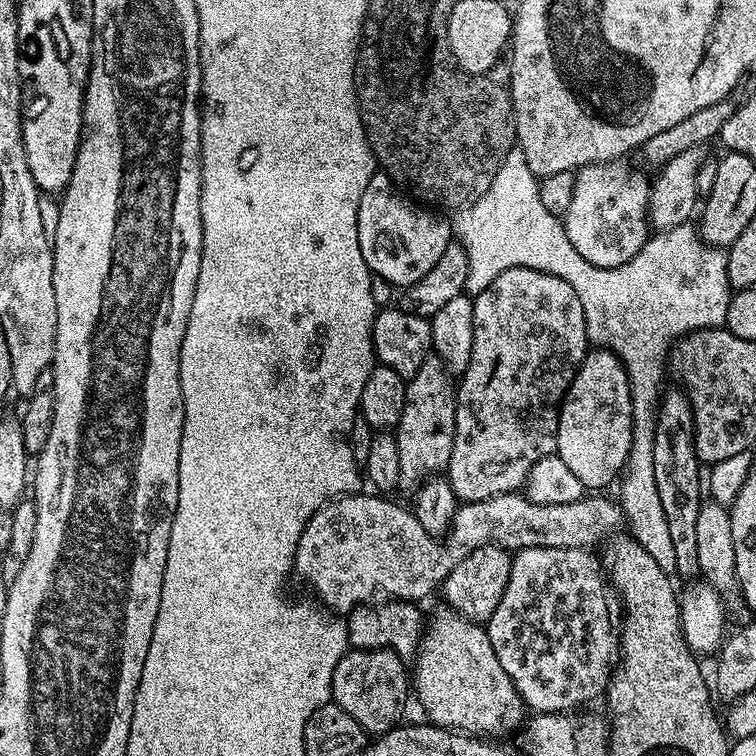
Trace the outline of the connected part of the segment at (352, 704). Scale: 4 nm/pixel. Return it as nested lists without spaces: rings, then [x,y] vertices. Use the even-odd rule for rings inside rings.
[[[352,648],[344,653],[338,666],[334,666],[332,700],[346,710],[346,714],[350,714],[350,718],[354,718],[365,732],[386,733],[405,719],[404,707],[408,704],[408,696],[410,700],[410,672],[407,667],[404,669],[404,664],[400,655],[389,648]]]

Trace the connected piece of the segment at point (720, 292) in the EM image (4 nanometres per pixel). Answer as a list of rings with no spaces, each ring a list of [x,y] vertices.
[[[518,146],[503,153],[490,182],[490,190],[477,196],[457,216],[460,217],[454,220],[454,236],[466,250],[468,259],[468,277],[464,287],[467,295],[475,298],[479,292],[486,290],[486,286],[490,286],[490,282],[494,282],[494,278],[498,278],[498,274],[511,268],[529,268],[554,274],[574,286],[574,294],[578,294],[582,302],[589,341],[593,345],[611,350],[623,362],[624,369],[628,372],[632,399],[632,445],[628,451],[628,462],[624,465],[622,479],[619,481],[621,484],[618,503],[624,511],[630,535],[640,543],[642,550],[646,550],[646,554],[650,554],[650,558],[654,558],[654,562],[658,562],[664,572],[675,573],[674,545],[670,539],[662,502],[658,498],[658,486],[654,486],[654,430],[662,395],[660,383],[664,380],[664,372],[666,376],[670,353],[681,336],[697,332],[699,328],[719,328],[723,325],[730,295],[727,251],[706,243],[699,231],[691,223],[687,223],[663,229],[659,234],[653,235],[637,256],[617,268],[599,268],[586,262],[586,258],[582,258],[582,254],[574,250],[570,238],[566,238],[563,219],[550,214],[550,210],[542,206],[540,180],[532,173],[530,166],[526,166],[526,154],[522,154]]]

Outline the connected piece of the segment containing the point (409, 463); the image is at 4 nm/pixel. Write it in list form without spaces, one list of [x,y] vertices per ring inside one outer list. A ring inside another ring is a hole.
[[[429,358],[407,381],[404,390],[404,409],[400,421],[394,426],[394,435],[398,442],[398,470],[400,471],[400,488],[415,490],[428,479],[443,473],[450,462],[450,454],[454,450],[454,434],[456,433],[456,398],[454,384],[450,381],[450,373],[439,359]]]

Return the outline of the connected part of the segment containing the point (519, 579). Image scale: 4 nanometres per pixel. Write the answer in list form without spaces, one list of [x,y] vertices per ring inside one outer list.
[[[550,546],[549,548],[522,548],[513,555],[510,566],[510,580],[506,582],[506,590],[502,594],[502,602],[498,602],[498,610],[486,622],[490,646],[494,646],[494,654],[498,654],[498,662],[502,662],[502,668],[514,682],[525,705],[533,713],[541,712],[563,712],[574,710],[578,704],[588,704],[591,700],[596,700],[605,695],[608,690],[608,681],[612,679],[613,671],[618,663],[620,654],[620,638],[618,635],[618,625],[622,620],[622,605],[620,597],[616,595],[615,588],[612,587],[599,555],[595,556],[595,551],[586,548],[559,548]]]

